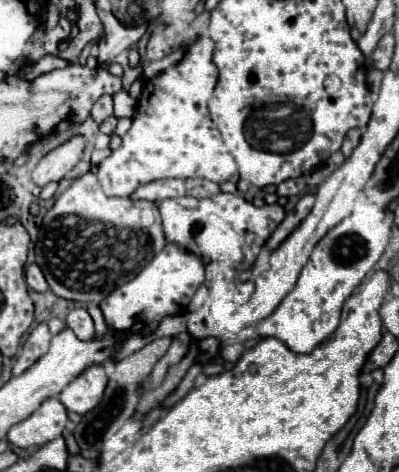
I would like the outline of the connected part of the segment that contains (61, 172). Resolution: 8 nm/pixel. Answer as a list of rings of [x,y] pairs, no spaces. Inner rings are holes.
[[[75,136],[69,142],[57,146],[55,150],[51,150],[33,168],[33,174],[31,174],[33,182],[41,188],[49,182],[59,182],[69,170],[75,168],[75,164],[79,162],[79,158],[83,154],[83,148],[85,148],[85,138]]]

